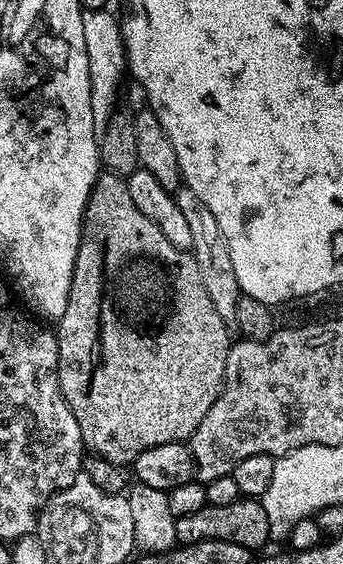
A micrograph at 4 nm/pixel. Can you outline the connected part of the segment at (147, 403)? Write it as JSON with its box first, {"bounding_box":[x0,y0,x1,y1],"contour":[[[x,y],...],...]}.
{"bounding_box":[54,173,233,467],"contour":[[[101,173],[92,185],[84,209],[84,227],[80,229],[78,256],[70,284],[70,300],[66,304],[66,312],[62,312],[58,320],[57,326],[60,327],[55,327],[54,330],[58,344],[60,391],[70,412],[74,412],[74,420],[78,420],[78,428],[82,432],[85,447],[97,458],[105,458],[114,464],[127,467],[135,462],[136,457],[146,448],[171,442],[187,443],[198,428],[198,424],[202,424],[202,416],[206,416],[214,400],[218,400],[220,389],[224,386],[226,356],[233,344],[233,339],[228,338],[228,325],[226,319],[218,312],[218,308],[214,306],[214,300],[210,300],[210,292],[206,290],[206,284],[202,284],[202,272],[191,253],[174,248],[174,244],[170,244],[170,240],[162,236],[158,224],[154,224],[154,220],[149,220],[148,217],[142,216],[142,212],[138,212],[138,204],[134,204],[127,181],[121,175]]]}

